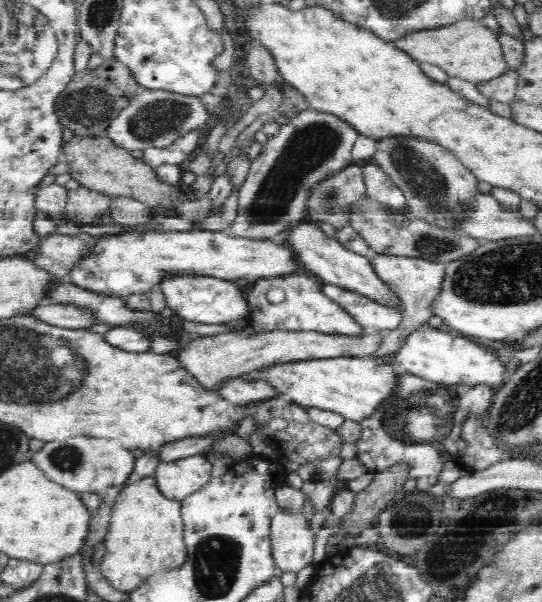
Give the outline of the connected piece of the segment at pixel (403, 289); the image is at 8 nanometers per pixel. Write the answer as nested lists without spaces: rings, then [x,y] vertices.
[[[377,256],[373,259],[373,265],[375,265],[375,271],[379,277],[397,291],[399,297],[403,299],[404,312],[401,314],[401,324],[397,329],[384,332],[383,340],[375,352],[376,358],[388,360],[409,331],[426,326],[431,316],[435,315],[435,302],[439,300],[439,296],[443,292],[443,282],[445,282],[448,263],[423,257]]]

